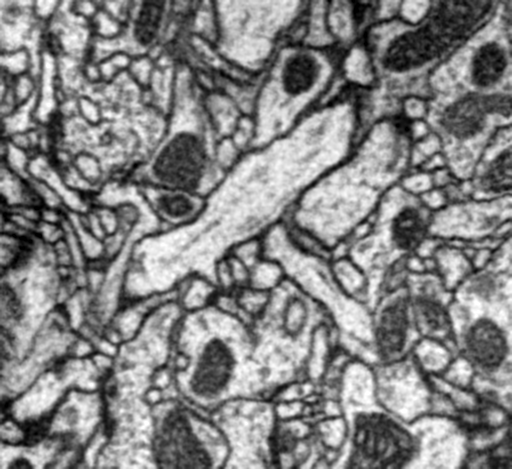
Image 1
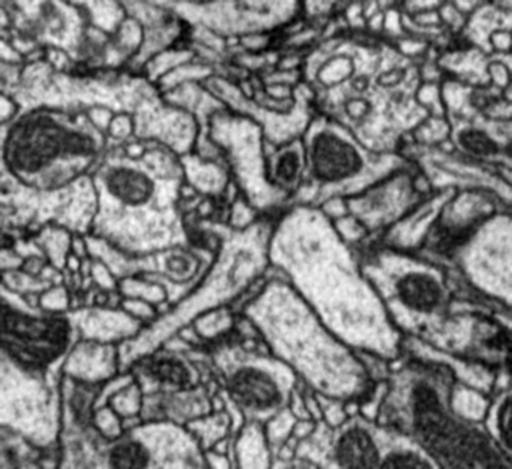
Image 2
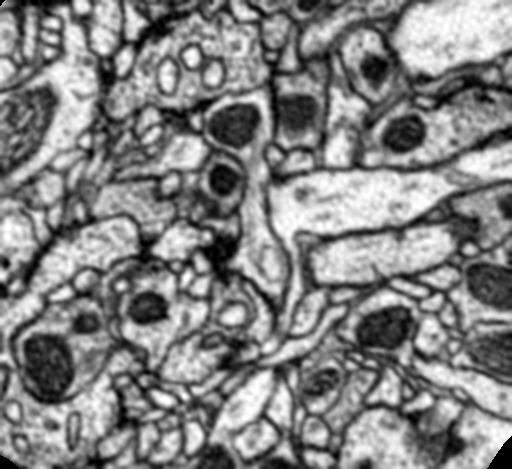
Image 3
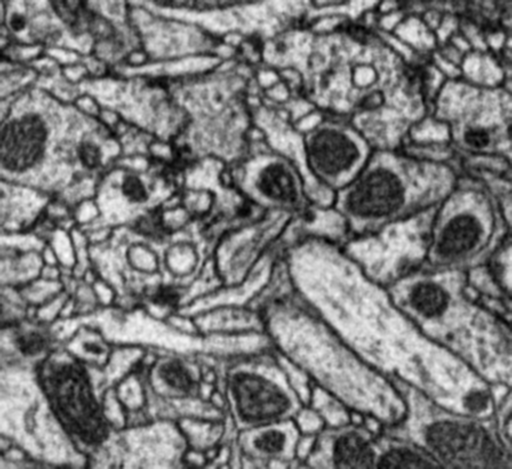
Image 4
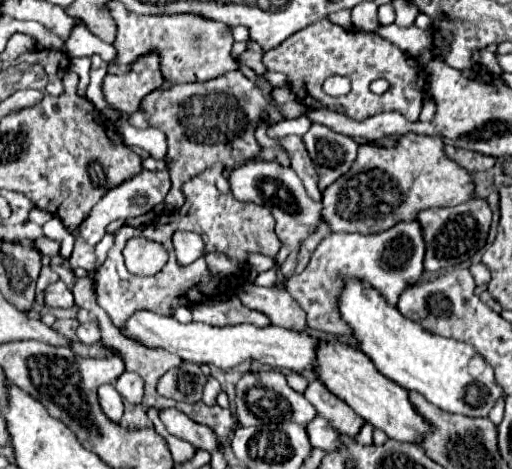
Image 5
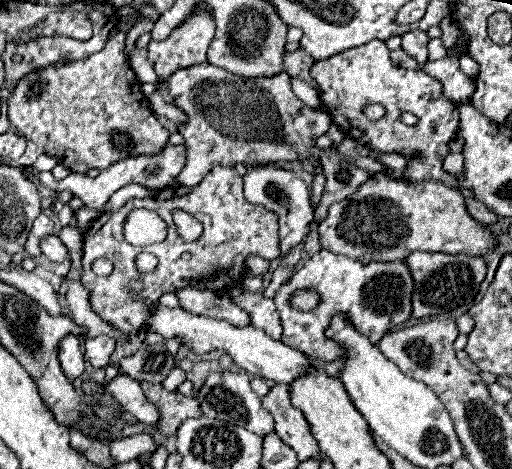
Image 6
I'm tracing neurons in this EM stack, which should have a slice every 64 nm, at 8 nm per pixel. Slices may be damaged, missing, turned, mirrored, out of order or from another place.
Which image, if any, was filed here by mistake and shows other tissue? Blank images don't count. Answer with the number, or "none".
none

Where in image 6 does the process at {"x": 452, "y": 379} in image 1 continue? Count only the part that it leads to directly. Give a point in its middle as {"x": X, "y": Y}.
{"x": 72, "y": 361}

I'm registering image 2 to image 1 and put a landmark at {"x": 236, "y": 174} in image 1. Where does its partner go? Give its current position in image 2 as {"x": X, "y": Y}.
{"x": 318, "y": 219}

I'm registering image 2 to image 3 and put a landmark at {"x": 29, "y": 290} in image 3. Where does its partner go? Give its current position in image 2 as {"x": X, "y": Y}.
{"x": 78, "y": 83}

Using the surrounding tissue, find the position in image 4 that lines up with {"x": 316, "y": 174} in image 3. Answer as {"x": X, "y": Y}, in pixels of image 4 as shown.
{"x": 340, "y": 248}

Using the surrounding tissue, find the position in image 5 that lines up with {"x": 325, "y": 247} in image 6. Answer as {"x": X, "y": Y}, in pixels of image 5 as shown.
{"x": 326, "y": 230}

